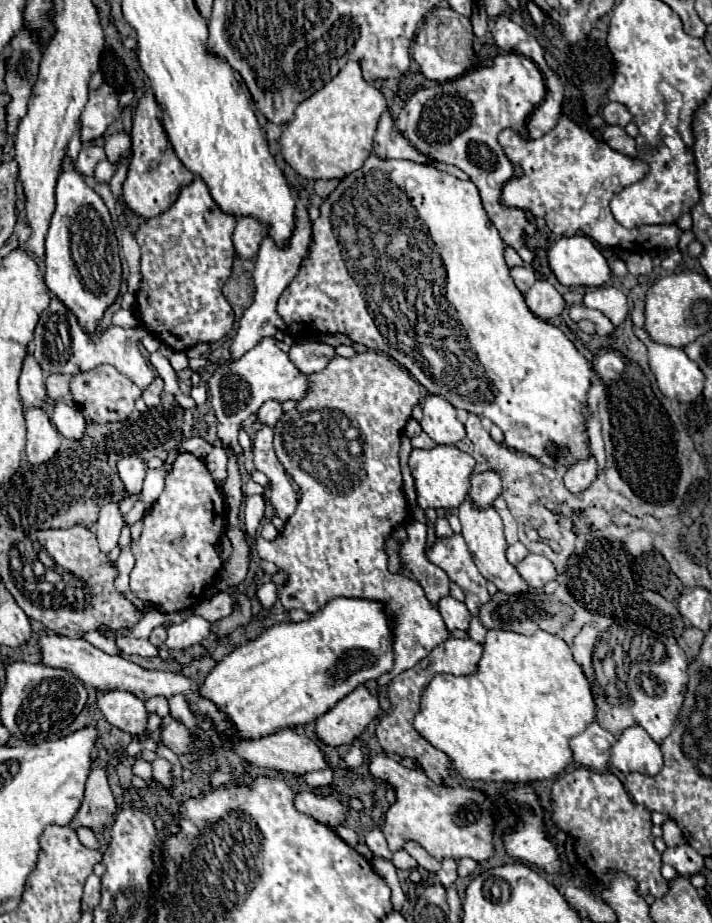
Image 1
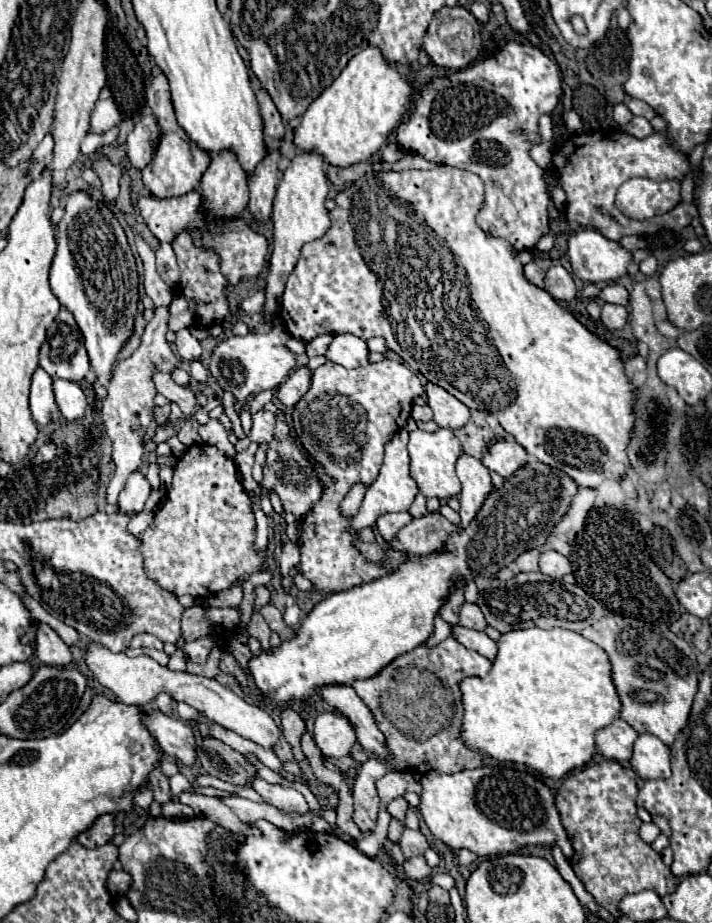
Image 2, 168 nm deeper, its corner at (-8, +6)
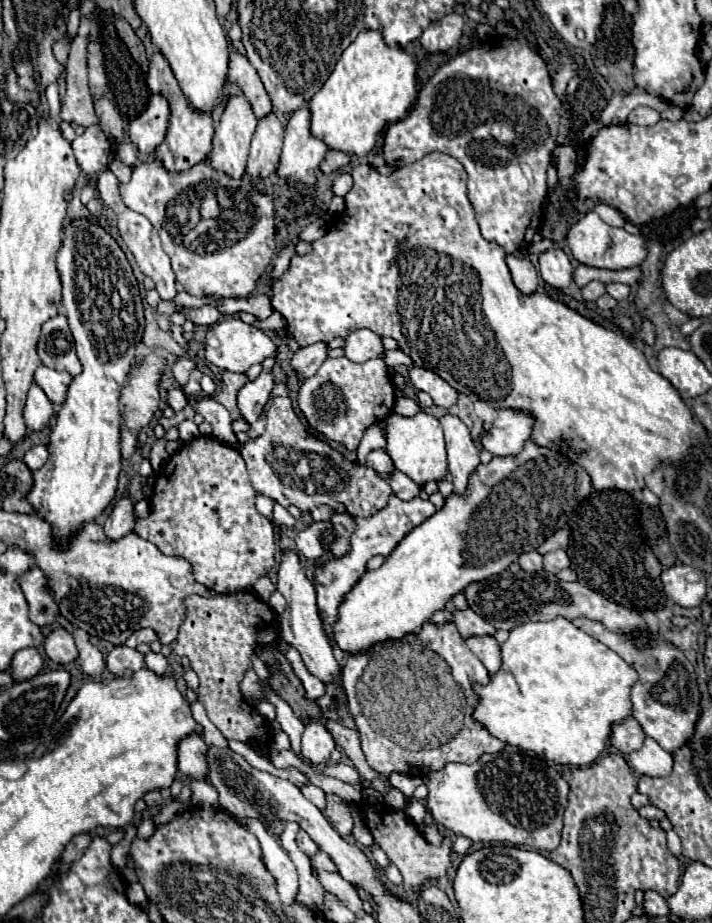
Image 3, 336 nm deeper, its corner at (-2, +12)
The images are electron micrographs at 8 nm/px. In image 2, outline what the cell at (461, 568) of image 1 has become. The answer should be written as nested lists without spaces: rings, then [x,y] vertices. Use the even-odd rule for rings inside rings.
[[[428,512],[420,518],[412,518],[412,522],[400,528],[386,544],[390,550],[404,556],[424,556],[440,550],[452,530],[458,530],[458,526],[454,526],[440,512]]]

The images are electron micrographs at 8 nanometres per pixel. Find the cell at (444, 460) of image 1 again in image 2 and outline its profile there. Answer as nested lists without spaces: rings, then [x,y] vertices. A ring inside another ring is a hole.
[[[438,428],[434,432],[424,432],[424,430],[414,430],[410,432],[410,442],[408,442],[408,454],[410,454],[410,476],[418,484],[418,490],[426,498],[452,498],[458,496],[460,482],[456,476],[456,460],[458,454],[462,452],[462,446],[458,438],[452,434],[448,428]]]

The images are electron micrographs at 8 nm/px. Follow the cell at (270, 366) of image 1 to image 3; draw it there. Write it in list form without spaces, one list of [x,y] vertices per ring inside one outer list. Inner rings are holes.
[[[236,316],[224,318],[222,322],[214,324],[206,332],[206,356],[204,358],[206,362],[218,366],[220,370],[244,374],[252,364],[262,364],[266,358],[276,358],[276,356],[278,356],[278,346],[272,342],[272,338],[260,328],[254,328]]]

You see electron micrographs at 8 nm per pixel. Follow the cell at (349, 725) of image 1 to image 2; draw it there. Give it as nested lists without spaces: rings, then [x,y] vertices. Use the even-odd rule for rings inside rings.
[[[322,712],[314,720],[314,742],[326,758],[342,758],[350,754],[352,744],[356,742],[356,732],[344,716]]]

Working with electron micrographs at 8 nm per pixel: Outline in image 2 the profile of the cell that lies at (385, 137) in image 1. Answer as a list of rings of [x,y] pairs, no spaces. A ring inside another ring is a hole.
[[[388,144],[380,150],[380,156],[384,162],[398,162],[404,154],[406,154],[406,150],[402,150],[398,144]]]

